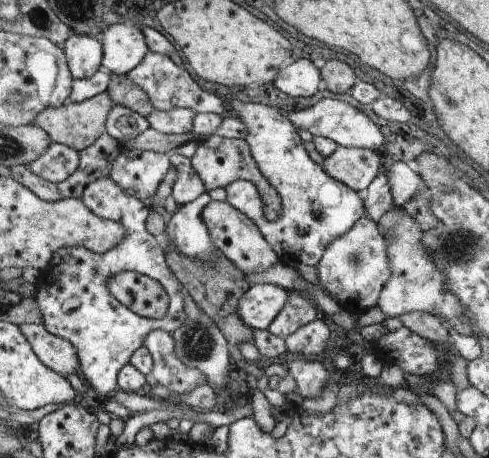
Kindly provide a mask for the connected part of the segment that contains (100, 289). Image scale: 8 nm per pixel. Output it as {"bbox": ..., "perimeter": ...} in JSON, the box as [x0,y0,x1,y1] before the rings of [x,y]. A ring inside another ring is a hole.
{"bbox":[34,177,186,398],"perimeter":[[[109,177],[88,184],[81,200],[101,218],[118,220],[127,233],[116,247],[101,254],[83,247],[61,249],[51,259],[48,268],[41,270],[35,283],[34,298],[44,319],[43,327],[50,334],[69,340],[77,350],[79,367],[86,385],[93,391],[92,397],[98,394],[110,398],[116,390],[116,376],[129,364],[135,351],[143,346],[147,335],[157,329],[174,333],[186,321],[186,314],[182,310],[182,296],[178,294],[180,282],[170,274],[172,270],[164,262],[162,248],[146,230],[146,216],[151,212],[148,204],[122,191]],[[124,271],[148,276],[166,290],[170,306],[162,319],[135,314],[110,294],[106,280]]]}

